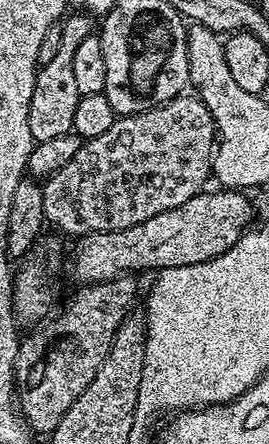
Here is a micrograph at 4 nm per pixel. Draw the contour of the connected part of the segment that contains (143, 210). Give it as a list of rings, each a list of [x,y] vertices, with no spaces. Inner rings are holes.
[[[195,95],[176,97],[173,101],[168,101],[165,105],[158,106],[157,109],[149,107],[142,113],[133,113],[130,117],[117,116],[114,127],[110,127],[110,131],[105,131],[103,135],[84,141],[76,154],[58,172],[53,173],[51,177],[43,182],[44,216],[51,224],[53,221],[62,232],[72,234],[76,236],[76,239],[89,233],[117,233],[140,223],[146,223],[148,219],[154,219],[156,215],[162,215],[164,211],[170,211],[174,207],[182,207],[182,203],[189,201],[195,193],[201,192],[207,186],[204,184],[210,181],[214,146],[217,141],[216,124],[212,122],[210,111],[206,108],[204,102]]]

